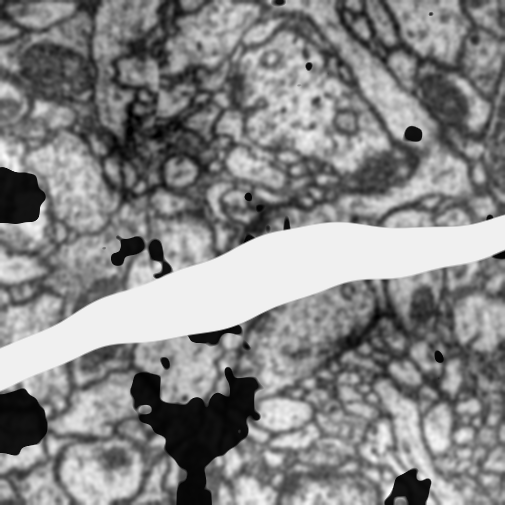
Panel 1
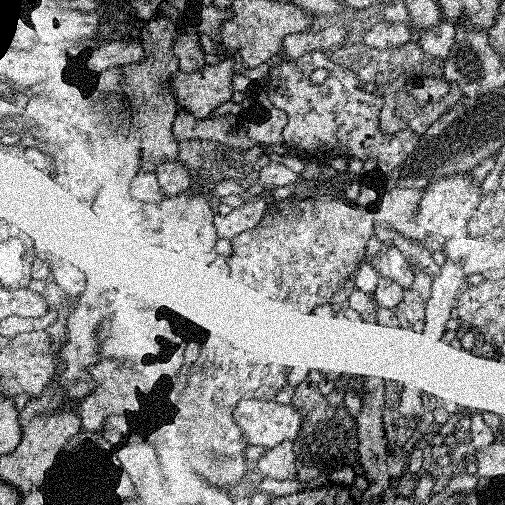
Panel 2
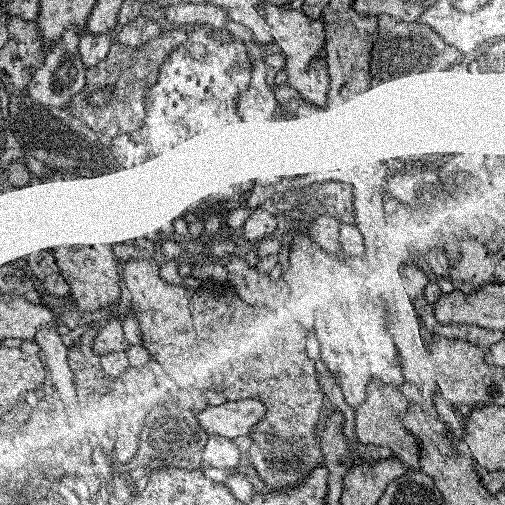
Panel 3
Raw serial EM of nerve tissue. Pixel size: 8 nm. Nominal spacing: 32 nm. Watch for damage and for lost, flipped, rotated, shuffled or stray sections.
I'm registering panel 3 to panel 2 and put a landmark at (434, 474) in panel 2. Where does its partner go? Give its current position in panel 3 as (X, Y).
(69, 467)

